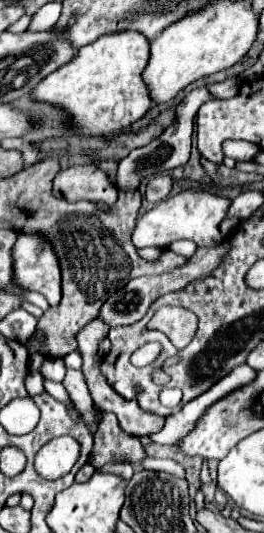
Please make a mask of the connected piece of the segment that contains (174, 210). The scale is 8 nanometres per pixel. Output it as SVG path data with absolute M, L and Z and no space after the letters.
M191 190L179 192L159 204L155 204L145 216L139 218L137 228L133 232L133 242L137 248L145 248L145 246L167 248L175 240L193 240L197 246L217 246L223 242L219 224L225 216L229 204L231 204L231 200L219 198L209 192L191 192Z

